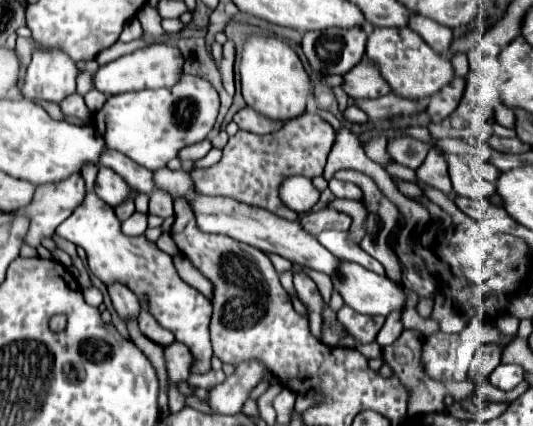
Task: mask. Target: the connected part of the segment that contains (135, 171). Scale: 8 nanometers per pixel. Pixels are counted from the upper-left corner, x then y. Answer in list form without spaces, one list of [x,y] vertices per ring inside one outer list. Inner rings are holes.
[[[105,150],[105,154],[101,154],[101,166],[113,168],[131,188],[135,188],[137,192],[145,192],[151,194],[155,190],[153,184],[153,172],[139,166],[137,162],[133,162],[131,158],[125,158],[121,152],[117,150]]]

